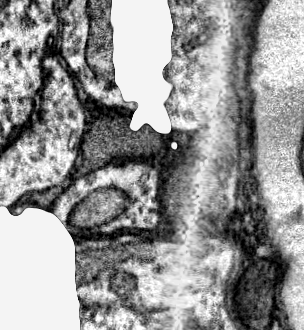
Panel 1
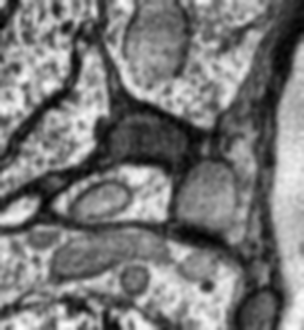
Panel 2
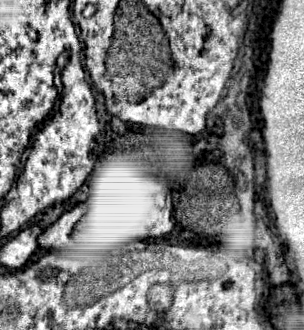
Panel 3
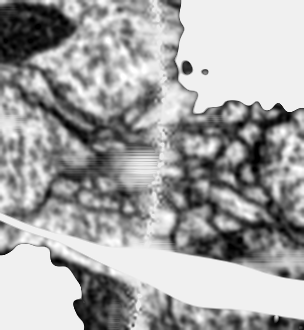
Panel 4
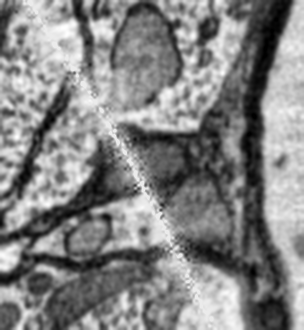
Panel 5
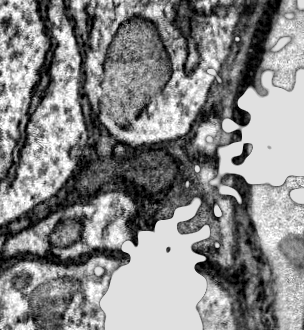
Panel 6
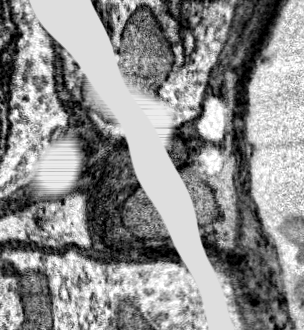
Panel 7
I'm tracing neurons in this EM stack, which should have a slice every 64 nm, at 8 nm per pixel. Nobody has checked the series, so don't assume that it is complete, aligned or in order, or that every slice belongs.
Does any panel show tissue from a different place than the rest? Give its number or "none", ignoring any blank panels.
4

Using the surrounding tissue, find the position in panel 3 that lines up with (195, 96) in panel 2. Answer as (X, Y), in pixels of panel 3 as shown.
(185, 100)

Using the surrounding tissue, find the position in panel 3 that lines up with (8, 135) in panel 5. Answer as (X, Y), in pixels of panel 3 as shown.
(1, 134)

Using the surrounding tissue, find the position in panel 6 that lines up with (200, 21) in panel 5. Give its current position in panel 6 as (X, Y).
(192, 25)

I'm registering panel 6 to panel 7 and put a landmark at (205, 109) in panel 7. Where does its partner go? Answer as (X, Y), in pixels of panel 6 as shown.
(196, 123)

